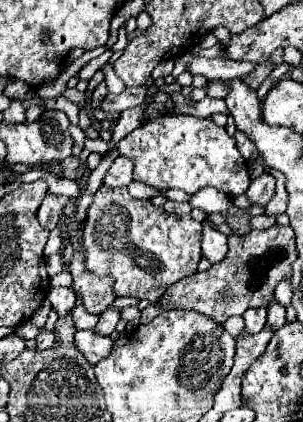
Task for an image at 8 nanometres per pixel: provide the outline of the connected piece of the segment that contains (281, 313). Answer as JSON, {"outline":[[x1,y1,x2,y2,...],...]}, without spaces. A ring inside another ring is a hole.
{"outline":[[275,300,269,304,267,308,269,316,267,316,267,324,285,324,285,308,281,304,277,304]]}

